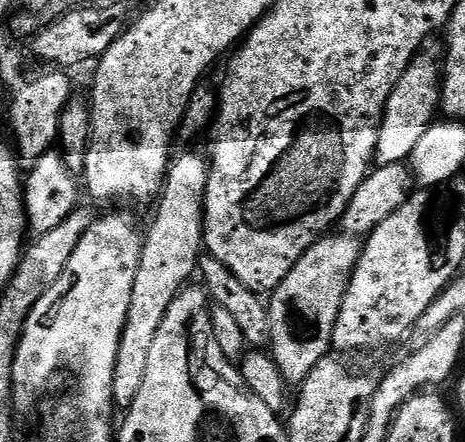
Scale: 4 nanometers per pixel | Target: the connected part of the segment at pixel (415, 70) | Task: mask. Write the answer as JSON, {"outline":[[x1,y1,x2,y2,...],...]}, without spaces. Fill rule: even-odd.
{"outline":[[417,54,412,64,398,77,390,97,386,101,384,116,378,129,376,141,375,162,385,167,391,163,401,163,411,156,414,145,422,138,422,133,431,127,438,115,440,104,440,84,442,82,442,67,432,55]]}

